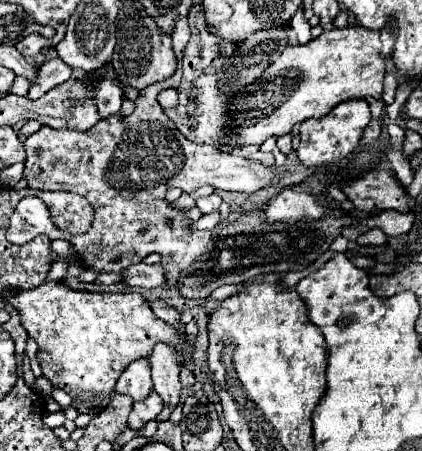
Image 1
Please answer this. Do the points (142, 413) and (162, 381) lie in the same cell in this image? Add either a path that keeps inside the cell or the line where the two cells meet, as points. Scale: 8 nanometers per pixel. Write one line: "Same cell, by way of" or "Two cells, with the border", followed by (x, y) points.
Two cells, with the border (152, 391), (155, 391), (156, 395), (160, 396), (160, 399), (163, 403), (163, 409), (161, 410), (161, 412), (159, 412), (159, 415), (155, 419)

